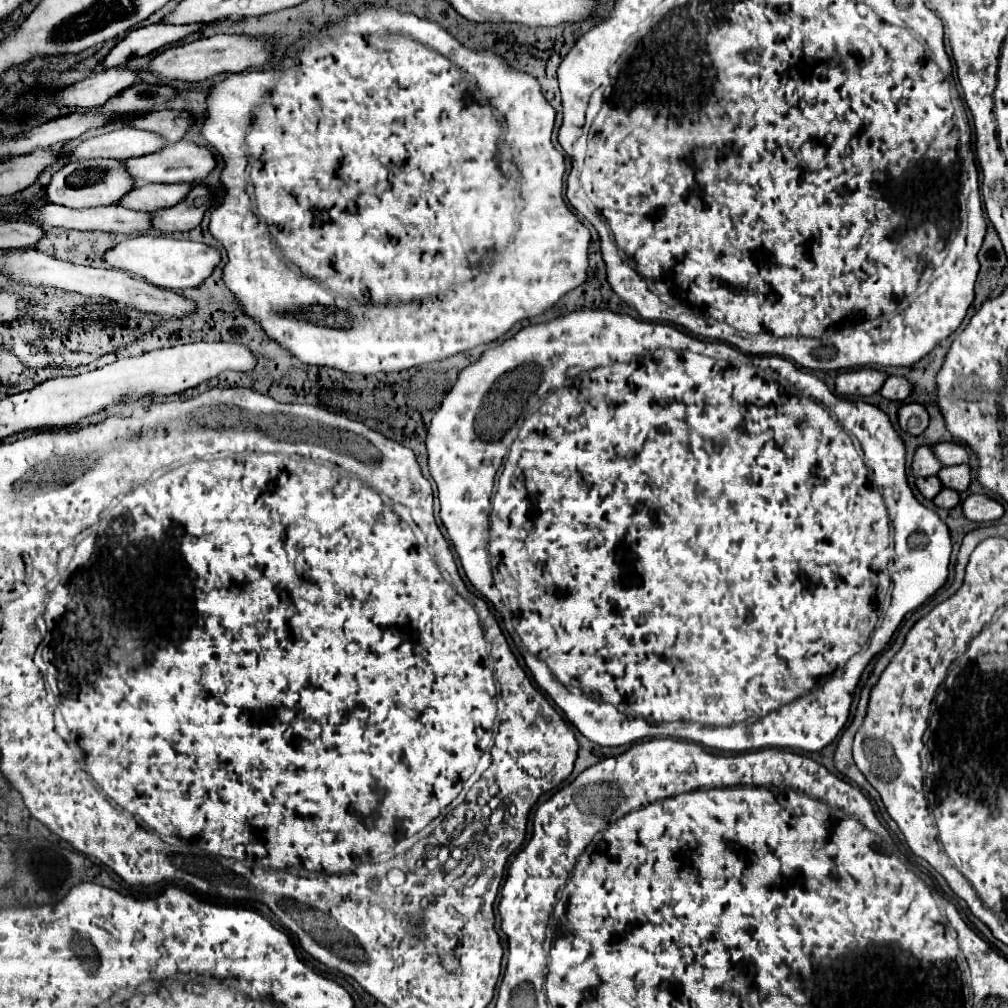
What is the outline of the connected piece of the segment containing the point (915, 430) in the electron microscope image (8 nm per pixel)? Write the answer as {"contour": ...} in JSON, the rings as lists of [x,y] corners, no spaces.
{"contour":[[[904,403],[898,411],[898,421],[900,427],[912,435],[920,435],[924,433],[924,429],[928,427],[928,411],[924,405],[920,403]]]}

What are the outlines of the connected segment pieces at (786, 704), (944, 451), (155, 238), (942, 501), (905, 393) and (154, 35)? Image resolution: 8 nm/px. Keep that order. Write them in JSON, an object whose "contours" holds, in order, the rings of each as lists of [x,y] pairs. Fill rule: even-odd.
{"contours":[[[[580,309],[580,311],[572,311],[568,315],[560,315],[548,323],[536,323],[536,325],[528,325],[528,327],[520,329],[514,337],[504,339],[502,343],[488,347],[480,355],[478,361],[470,363],[468,367],[464,367],[460,371],[456,385],[446,393],[440,409],[432,417],[432,423],[428,427],[428,435],[426,435],[426,449],[428,449],[428,469],[430,469],[432,479],[436,481],[438,499],[442,505],[440,519],[442,519],[442,523],[450,535],[450,541],[452,541],[456,553],[460,555],[466,577],[484,595],[484,598],[494,605],[496,611],[500,609],[506,631],[512,635],[514,643],[518,645],[518,651],[522,653],[528,669],[532,671],[532,675],[534,675],[536,683],[542,687],[542,691],[546,691],[552,697],[552,701],[564,711],[568,721],[574,727],[578,727],[578,731],[584,737],[588,737],[590,741],[594,741],[596,745],[602,745],[602,747],[630,745],[630,743],[636,743],[640,739],[654,739],[654,737],[674,737],[674,739],[700,743],[702,747],[708,747],[708,749],[736,751],[736,753],[738,751],[758,751],[764,747],[820,751],[822,747],[832,743],[836,739],[836,735],[842,731],[842,727],[846,725],[846,721],[850,717],[852,697],[854,697],[854,691],[856,691],[858,681],[862,677],[862,671],[868,667],[868,663],[876,655],[880,655],[884,651],[884,647],[892,639],[894,631],[898,629],[902,617],[906,613],[914,611],[916,607],[920,607],[948,579],[948,565],[950,565],[950,553],[952,553],[950,531],[942,523],[942,519],[936,515],[936,511],[922,505],[916,499],[916,495],[912,493],[908,479],[906,479],[906,445],[904,445],[904,439],[898,435],[890,417],[882,409],[878,409],[866,401],[854,401],[854,399],[846,399],[846,397],[832,393],[824,385],[824,381],[820,381],[812,373],[804,373],[788,359],[744,355],[726,343],[700,341],[696,337],[690,337],[684,331],[678,331],[672,325],[666,325],[666,323],[640,321],[640,319],[634,319],[630,315],[612,313],[608,309]],[[498,469],[502,469],[502,471],[500,471],[498,487],[496,487],[496,493],[492,499],[492,487],[494,487],[494,477],[496,477]],[[894,547],[896,547],[896,557],[892,559],[892,569],[888,569],[890,558],[895,553]],[[888,571],[890,571],[890,579],[892,579],[891,585],[888,581]],[[748,731],[752,733],[752,739],[746,739]]],[[[938,443],[932,447],[936,457],[942,461],[942,465],[960,465],[970,463],[970,453],[960,443]]],[[[138,235],[116,245],[112,251],[104,255],[104,259],[114,267],[128,269],[132,273],[142,275],[146,281],[158,287],[186,289],[186,287],[198,287],[200,283],[204,283],[212,275],[212,271],[218,267],[222,255],[216,247],[210,247],[206,243],[178,241],[164,235]]],[[[942,489],[942,491],[938,493],[938,497],[934,499],[934,503],[936,503],[938,507],[952,509],[952,507],[956,507],[956,505],[960,503],[960,493],[956,493],[956,491],[952,491],[952,489]]],[[[888,377],[886,383],[882,385],[880,393],[886,397],[886,399],[892,399],[892,401],[904,401],[906,397],[910,397],[912,393],[912,383],[906,379],[906,377]]],[[[156,23],[156,25],[148,25],[148,27],[140,27],[128,33],[128,37],[124,37],[104,59],[104,67],[114,67],[114,65],[122,65],[126,61],[130,61],[132,57],[142,57],[142,55],[150,55],[166,45],[178,43],[180,39],[198,33],[202,27],[206,25],[164,25],[164,23]]]]}

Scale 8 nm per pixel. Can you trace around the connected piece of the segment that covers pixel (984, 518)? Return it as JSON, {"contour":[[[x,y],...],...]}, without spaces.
{"contour":[[[970,495],[966,497],[964,505],[964,515],[970,521],[976,523],[988,523],[988,521],[998,521],[1004,515],[1004,505],[988,495]]]}

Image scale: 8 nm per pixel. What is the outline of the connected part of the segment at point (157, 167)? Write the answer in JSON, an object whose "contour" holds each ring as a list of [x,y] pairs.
{"contour":[[[178,141],[174,145],[166,145],[164,149],[144,155],[144,157],[136,157],[136,159],[128,159],[126,161],[130,175],[136,181],[150,181],[150,183],[178,183],[178,181],[202,181],[206,179],[218,165],[216,155],[206,147],[206,145],[198,145],[192,141]]]}

